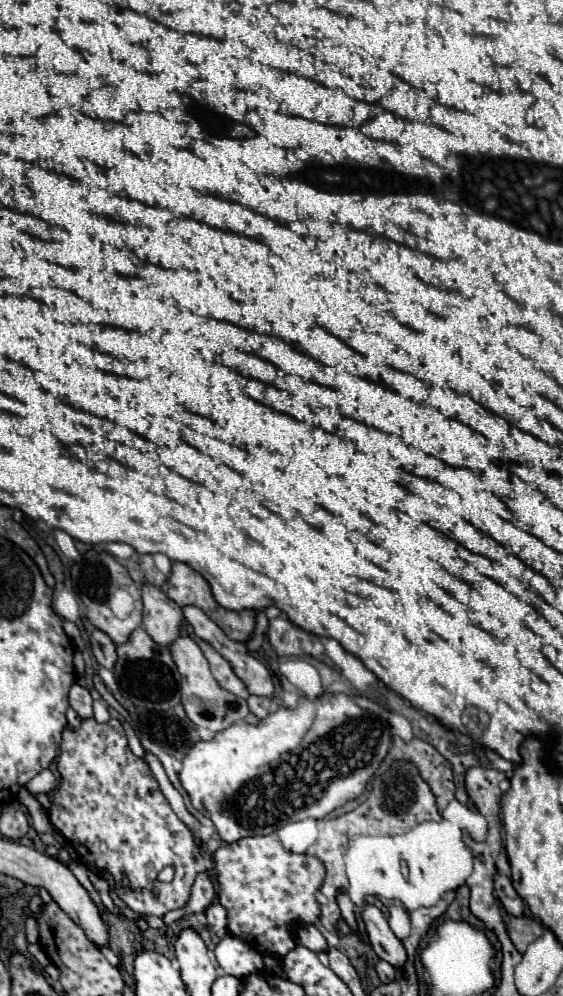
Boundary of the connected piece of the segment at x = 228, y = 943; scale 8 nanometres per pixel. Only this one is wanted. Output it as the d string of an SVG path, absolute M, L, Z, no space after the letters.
M227 934L215 946L213 952L217 956L219 966L229 976L235 976L239 980L245 980L245 976L251 976L253 972L263 972L265 970L263 956L255 948L251 948L249 944L245 944L243 940L239 940L233 934Z

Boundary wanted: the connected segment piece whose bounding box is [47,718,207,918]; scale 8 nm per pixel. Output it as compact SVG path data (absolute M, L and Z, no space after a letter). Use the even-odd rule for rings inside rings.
M93 718L81 720L81 726L77 730L65 728L63 730L63 742L61 752L57 756L57 770L61 774L59 788L53 792L51 808L47 812L51 824L63 834L63 838L69 842L69 846L81 856L83 864L95 872L109 872L115 880L115 894L125 902L127 908L131 908L137 914L149 914L163 918L169 910L181 908L189 902L193 882L199 872L207 872L205 858L199 854L191 830L177 818L177 814L171 810L167 798L163 796L151 768L147 762L139 756L135 756L127 744L127 738L123 736L123 726L119 720L109 720L107 724L99 724ZM165 866L175 866L175 878L167 882L159 882L157 874ZM127 876L133 890L131 894L123 892L121 878ZM151 890L159 890L159 900L153 898Z

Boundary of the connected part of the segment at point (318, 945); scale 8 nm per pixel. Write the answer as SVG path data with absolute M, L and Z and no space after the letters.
M301 924L301 926L297 926L295 934L297 934L297 942L299 942L301 946L305 946L305 948L317 952L317 954L329 950L329 944L327 944L325 936L323 936L315 926L311 926L311 924Z

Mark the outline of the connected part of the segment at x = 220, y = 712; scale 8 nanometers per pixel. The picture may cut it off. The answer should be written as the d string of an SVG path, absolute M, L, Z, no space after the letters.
M179 636L173 644L171 644L171 656L177 664L177 670L181 674L181 702L185 706L187 716L201 728L209 728L213 732L221 732L225 728L229 728L231 724L243 720L249 714L249 706L247 700L233 696L231 692L225 692L225 688L221 688L217 684L217 680L213 680L213 674L209 672L207 660L201 652L201 648L195 644L193 638L189 636Z

